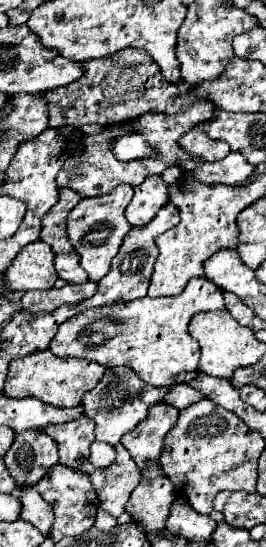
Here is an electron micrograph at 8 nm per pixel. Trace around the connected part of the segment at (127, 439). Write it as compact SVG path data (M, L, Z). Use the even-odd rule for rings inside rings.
M167 404L149 406L149 414L133 430L123 434L121 444L129 450L137 466L143 470L147 460L159 460L165 434L175 426L179 410Z

